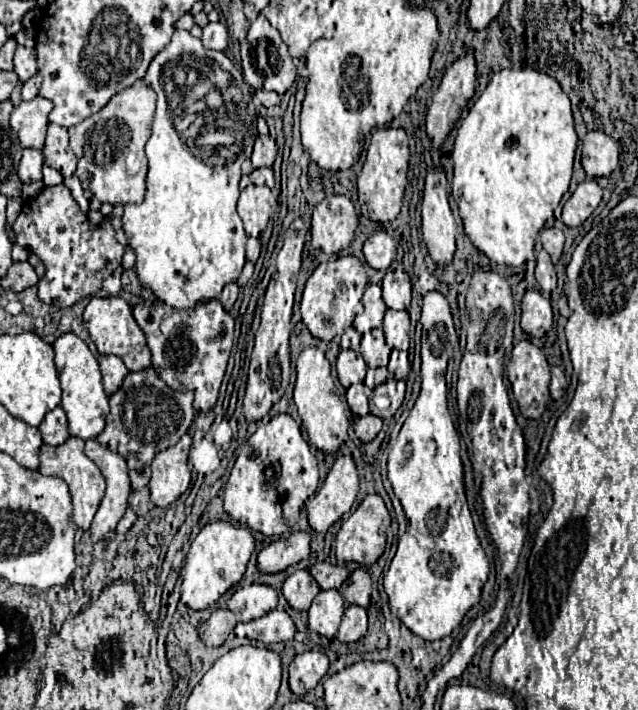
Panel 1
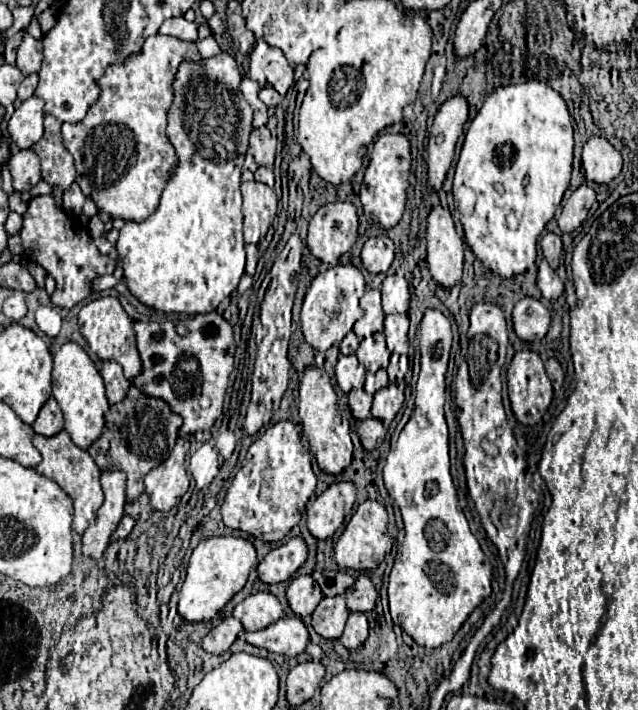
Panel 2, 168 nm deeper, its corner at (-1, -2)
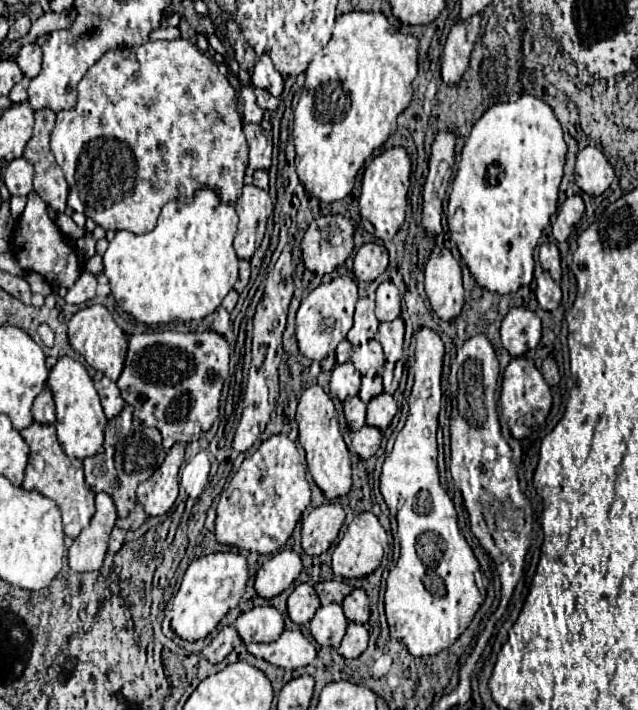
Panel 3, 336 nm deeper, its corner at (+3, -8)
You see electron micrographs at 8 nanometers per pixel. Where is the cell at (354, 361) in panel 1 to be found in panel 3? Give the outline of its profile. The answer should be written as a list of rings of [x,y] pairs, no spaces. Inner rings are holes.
[[[353,362],[337,364],[331,376],[331,396],[337,396],[343,402],[345,398],[359,394],[359,384],[361,374],[355,370]]]

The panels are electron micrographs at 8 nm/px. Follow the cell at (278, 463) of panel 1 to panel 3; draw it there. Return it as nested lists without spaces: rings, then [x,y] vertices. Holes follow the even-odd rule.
[[[285,434],[271,436],[265,440],[255,454],[247,456],[237,470],[237,474],[231,478],[231,482],[221,492],[219,504],[217,504],[217,528],[215,528],[215,540],[219,544],[235,546],[239,550],[257,552],[257,554],[275,554],[293,534],[297,520],[301,518],[303,510],[311,502],[311,488],[307,482],[305,468],[301,466],[299,450],[295,442],[291,442]]]

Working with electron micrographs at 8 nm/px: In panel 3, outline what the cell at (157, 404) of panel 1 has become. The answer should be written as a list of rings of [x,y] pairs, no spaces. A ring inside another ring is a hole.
[[[125,406],[119,416],[111,418],[105,428],[105,480],[103,476],[95,480],[95,492],[107,492],[117,508],[117,516],[125,518],[135,506],[135,490],[147,480],[157,466],[161,466],[165,458],[165,450],[161,446],[161,432],[157,428],[147,428],[135,418],[133,408]]]

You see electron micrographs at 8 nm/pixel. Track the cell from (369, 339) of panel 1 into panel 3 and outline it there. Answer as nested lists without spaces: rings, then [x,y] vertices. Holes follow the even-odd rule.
[[[372,339],[365,346],[355,347],[350,360],[362,376],[375,376],[384,365],[384,353],[379,342]]]

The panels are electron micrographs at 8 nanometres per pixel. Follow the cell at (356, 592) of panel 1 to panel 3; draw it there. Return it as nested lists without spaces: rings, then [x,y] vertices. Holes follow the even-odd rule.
[[[355,588],[345,600],[343,600],[343,612],[347,616],[347,620],[363,624],[369,620],[369,596],[365,594],[365,590]]]

